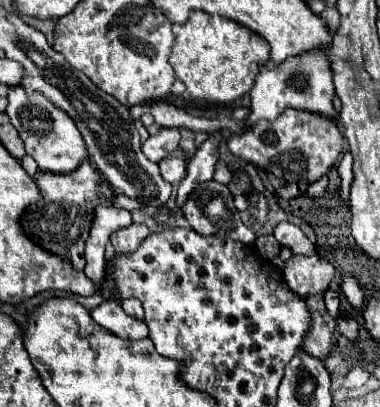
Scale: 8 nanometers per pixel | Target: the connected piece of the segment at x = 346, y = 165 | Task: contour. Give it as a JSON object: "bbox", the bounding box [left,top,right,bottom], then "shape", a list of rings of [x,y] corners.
{"bbox":[338,150,353,208],"shape":[[[348,150],[342,157],[338,170],[341,176],[341,190],[340,197],[347,208],[350,206],[350,187],[353,180],[353,156],[350,150]]]}

